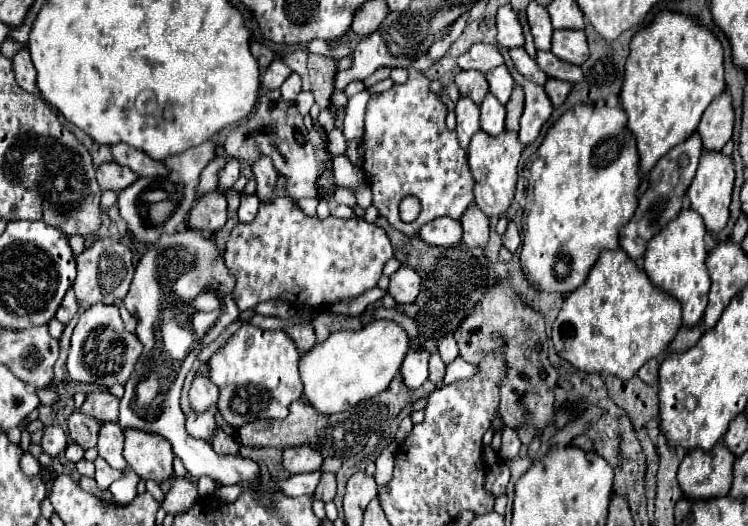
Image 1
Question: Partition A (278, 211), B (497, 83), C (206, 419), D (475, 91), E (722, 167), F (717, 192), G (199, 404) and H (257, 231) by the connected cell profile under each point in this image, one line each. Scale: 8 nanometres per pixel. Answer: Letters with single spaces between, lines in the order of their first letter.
A H
B
C
D
E F
G

